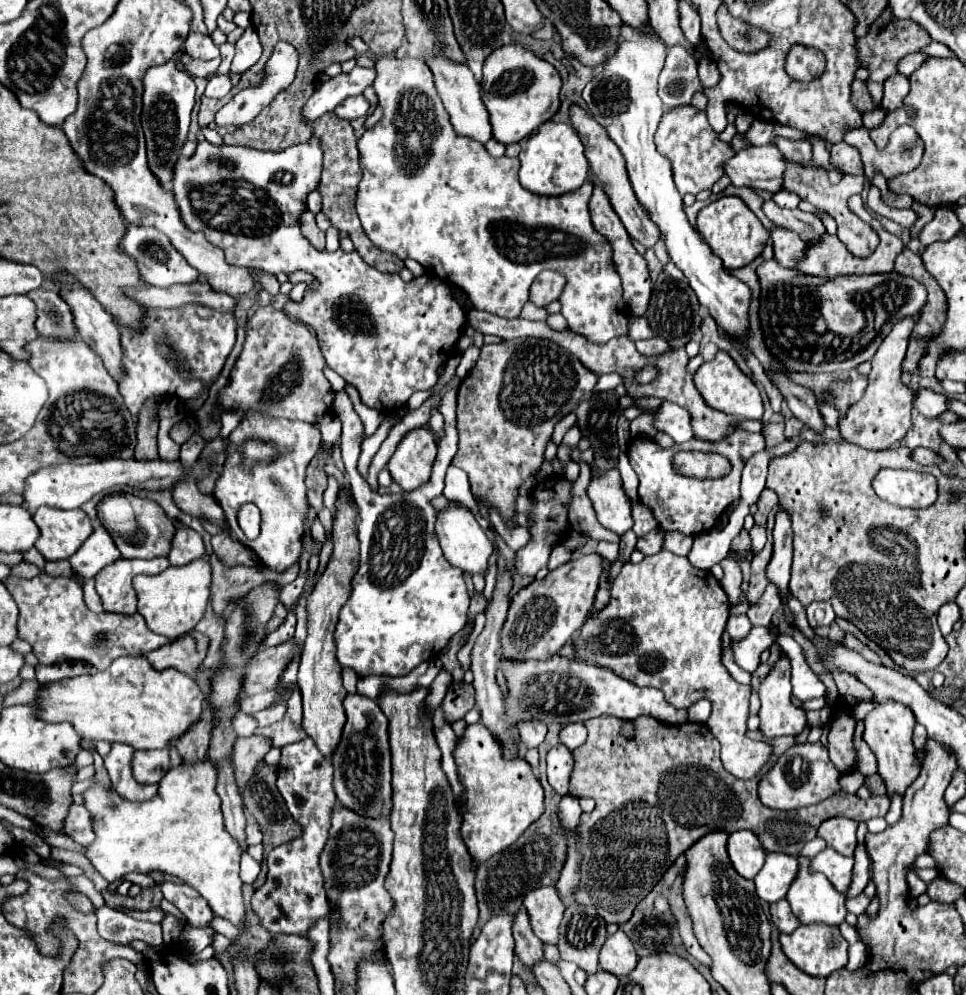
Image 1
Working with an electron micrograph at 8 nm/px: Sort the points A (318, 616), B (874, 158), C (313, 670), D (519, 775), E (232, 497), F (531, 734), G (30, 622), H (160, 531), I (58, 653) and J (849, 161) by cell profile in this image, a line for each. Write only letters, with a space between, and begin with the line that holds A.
A C
B
D
E
F
G I
H
J

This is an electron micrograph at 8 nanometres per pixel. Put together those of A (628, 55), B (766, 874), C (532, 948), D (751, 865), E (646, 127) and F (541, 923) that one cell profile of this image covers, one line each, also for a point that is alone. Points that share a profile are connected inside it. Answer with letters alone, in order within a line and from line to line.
A E
B
C
D
F

